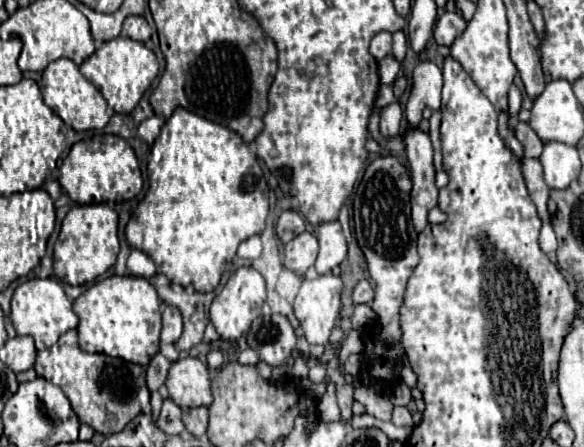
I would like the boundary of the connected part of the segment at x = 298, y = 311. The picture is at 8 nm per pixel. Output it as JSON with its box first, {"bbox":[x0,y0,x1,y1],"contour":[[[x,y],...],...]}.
{"bbox":[294,273,340,345],"contour":[[[326,273],[316,279],[304,279],[294,299],[294,315],[304,329],[310,345],[324,345],[340,311],[340,277]]]}

